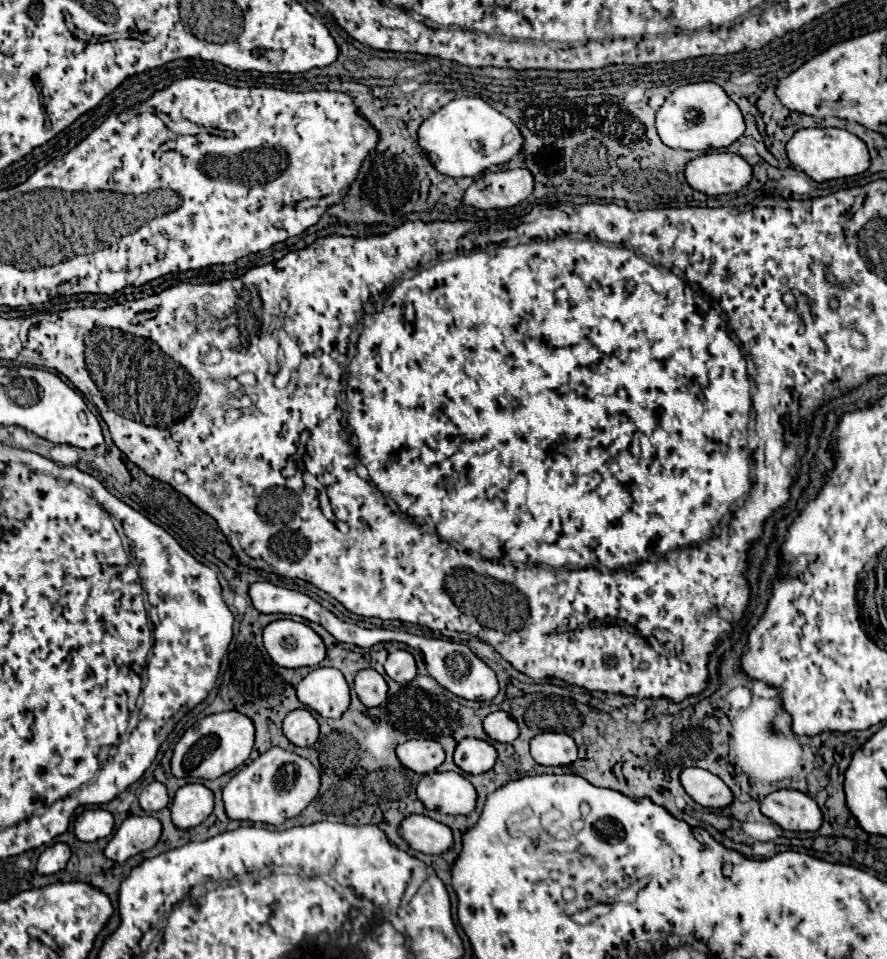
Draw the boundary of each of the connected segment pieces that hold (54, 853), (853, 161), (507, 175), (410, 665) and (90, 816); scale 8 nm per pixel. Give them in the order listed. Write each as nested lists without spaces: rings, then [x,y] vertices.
[[[54,843],[42,851],[42,855],[36,863],[36,871],[42,875],[58,873],[60,869],[66,867],[68,859],[70,859],[70,847],[66,843]]]
[[[800,129],[788,141],[786,155],[792,165],[796,165],[812,181],[818,181],[818,183],[860,175],[870,165],[870,155],[864,141],[848,133],[846,129]]]
[[[526,167],[506,171],[486,171],[464,193],[464,203],[478,209],[506,209],[524,201],[534,187],[534,177]]]
[[[394,651],[384,663],[386,675],[398,683],[408,683],[416,677],[416,663],[408,651]]]
[[[88,809],[74,823],[74,833],[80,841],[96,841],[108,837],[112,829],[114,817],[106,809]]]

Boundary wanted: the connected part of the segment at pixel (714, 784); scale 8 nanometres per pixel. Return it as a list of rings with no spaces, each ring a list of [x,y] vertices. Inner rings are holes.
[[[686,767],[680,773],[680,783],[684,791],[702,807],[728,807],[732,803],[732,793],[724,781],[700,767]]]

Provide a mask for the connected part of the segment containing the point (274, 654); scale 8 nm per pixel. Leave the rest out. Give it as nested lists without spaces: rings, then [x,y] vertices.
[[[292,619],[272,621],[264,629],[264,647],[272,661],[286,669],[316,667],[326,655],[320,635]]]

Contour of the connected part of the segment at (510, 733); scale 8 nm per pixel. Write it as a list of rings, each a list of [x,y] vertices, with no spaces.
[[[496,711],[496,713],[490,713],[484,719],[484,731],[494,741],[510,743],[510,741],[514,741],[518,737],[518,723],[508,713]]]

